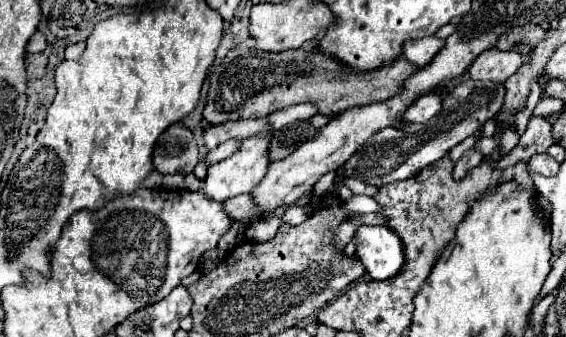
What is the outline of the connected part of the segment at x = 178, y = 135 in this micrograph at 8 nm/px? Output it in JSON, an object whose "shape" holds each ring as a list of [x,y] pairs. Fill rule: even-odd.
{"shape":[[[182,122],[172,124],[154,146],[154,166],[162,174],[190,174],[198,160],[196,138]]]}

